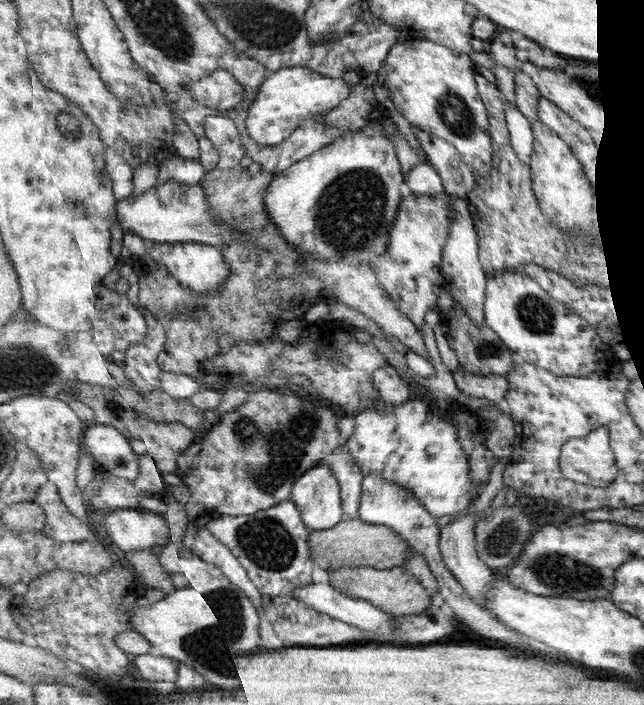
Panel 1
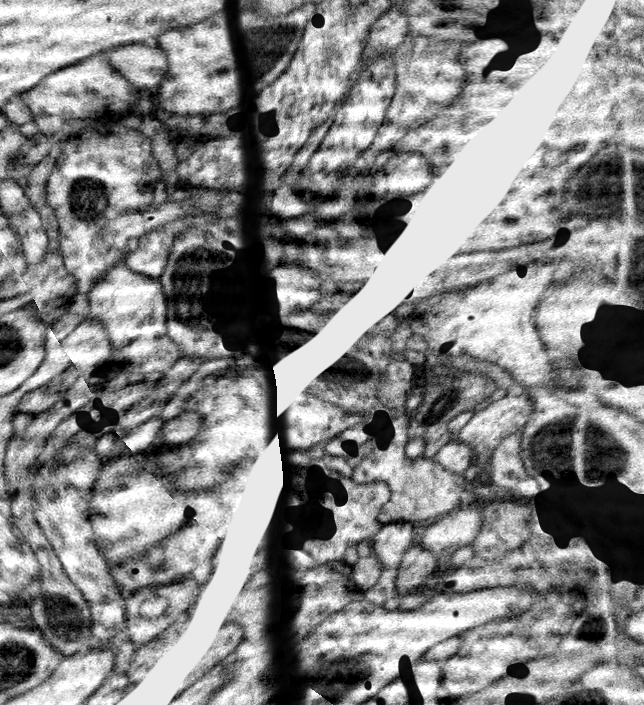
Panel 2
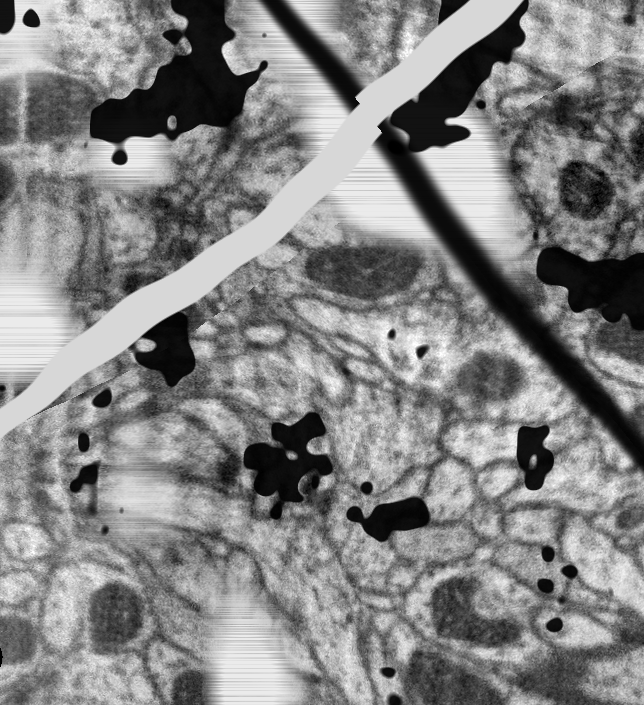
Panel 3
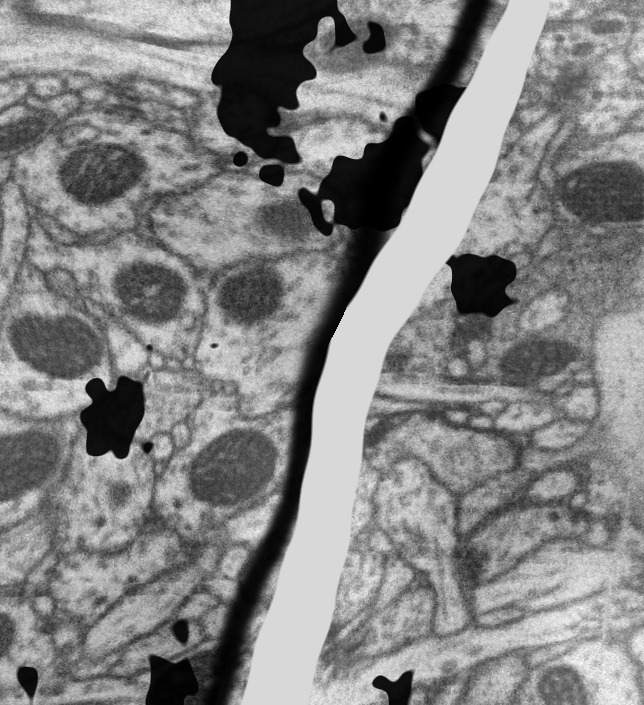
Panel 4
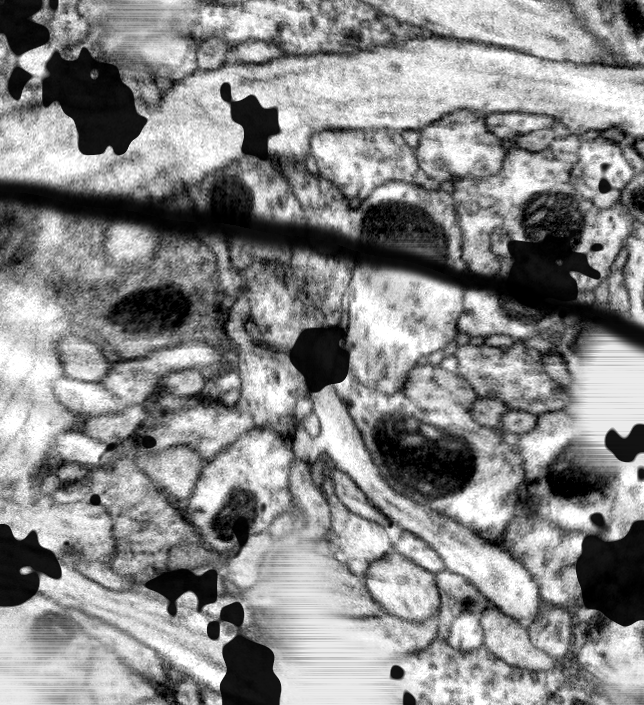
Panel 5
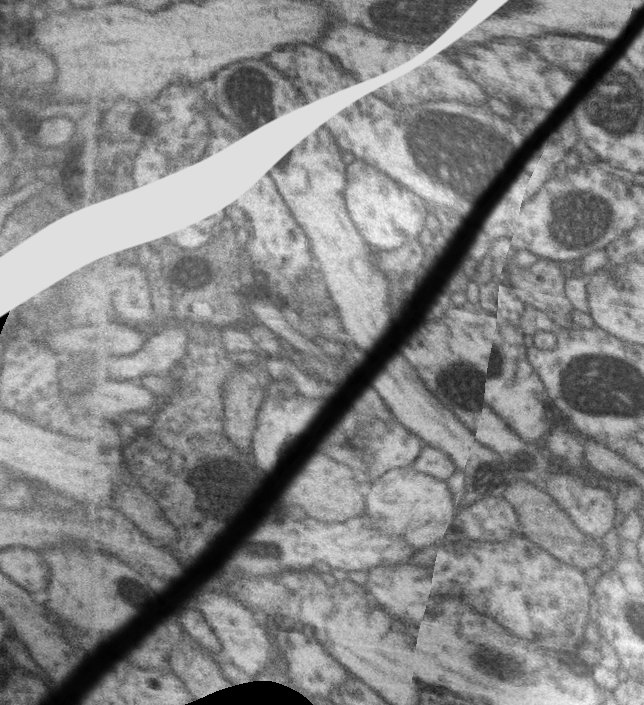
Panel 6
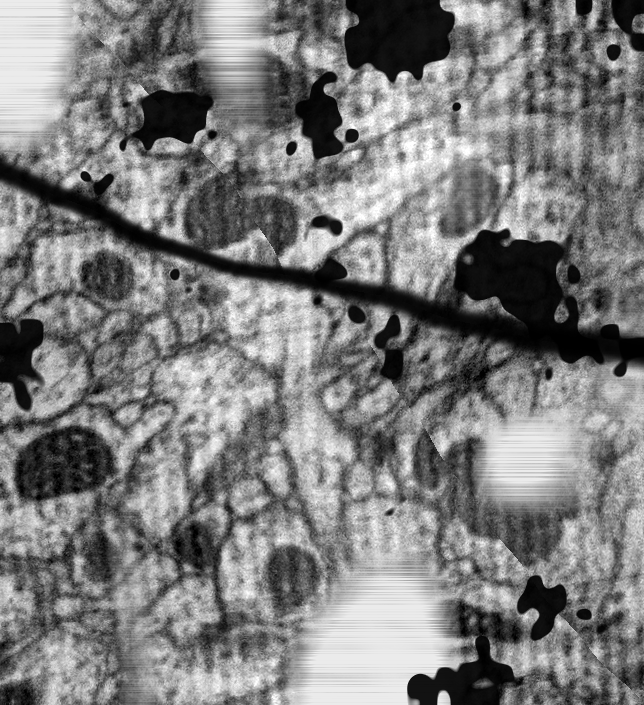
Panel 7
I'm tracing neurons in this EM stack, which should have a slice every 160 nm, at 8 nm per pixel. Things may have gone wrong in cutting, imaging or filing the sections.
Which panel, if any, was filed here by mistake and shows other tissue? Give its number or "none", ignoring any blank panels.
none

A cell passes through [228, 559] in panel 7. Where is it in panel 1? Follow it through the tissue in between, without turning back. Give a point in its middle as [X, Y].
[316, 491]

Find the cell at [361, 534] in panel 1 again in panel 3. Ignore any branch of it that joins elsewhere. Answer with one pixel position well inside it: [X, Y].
[446, 543]

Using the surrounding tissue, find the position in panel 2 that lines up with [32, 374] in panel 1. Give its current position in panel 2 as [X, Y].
[507, 381]

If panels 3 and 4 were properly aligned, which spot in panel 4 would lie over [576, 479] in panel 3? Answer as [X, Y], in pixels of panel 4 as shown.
[146, 571]

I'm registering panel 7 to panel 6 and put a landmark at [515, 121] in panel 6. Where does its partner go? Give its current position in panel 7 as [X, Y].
[190, 168]

